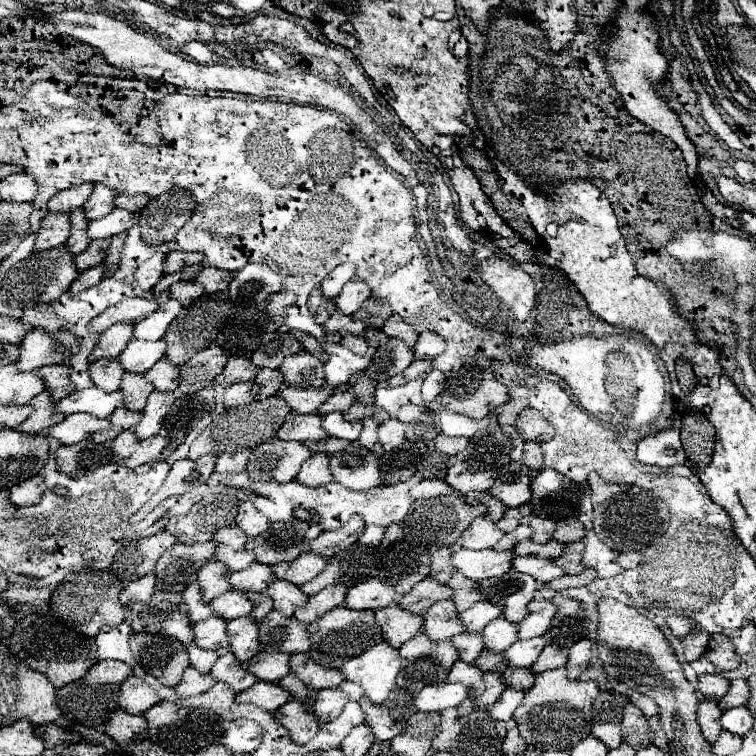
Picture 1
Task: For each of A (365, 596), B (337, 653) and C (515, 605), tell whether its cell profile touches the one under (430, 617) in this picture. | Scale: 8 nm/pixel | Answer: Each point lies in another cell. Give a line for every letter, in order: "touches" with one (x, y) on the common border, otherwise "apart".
A: apart
B: apart
C: apart

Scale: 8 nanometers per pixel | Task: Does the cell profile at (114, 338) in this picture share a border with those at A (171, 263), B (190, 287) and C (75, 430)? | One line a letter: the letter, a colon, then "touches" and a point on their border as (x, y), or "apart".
A: apart
B: apart
C: apart

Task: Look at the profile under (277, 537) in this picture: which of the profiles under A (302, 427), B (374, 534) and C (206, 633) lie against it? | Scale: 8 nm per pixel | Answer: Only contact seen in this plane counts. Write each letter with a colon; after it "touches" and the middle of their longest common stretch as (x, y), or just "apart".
A: apart
B: apart
C: apart

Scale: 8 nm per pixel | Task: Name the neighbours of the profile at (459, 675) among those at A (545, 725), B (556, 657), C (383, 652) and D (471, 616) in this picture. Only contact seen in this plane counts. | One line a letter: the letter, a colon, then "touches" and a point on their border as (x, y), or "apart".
A: apart
B: apart
C: apart
D: apart

